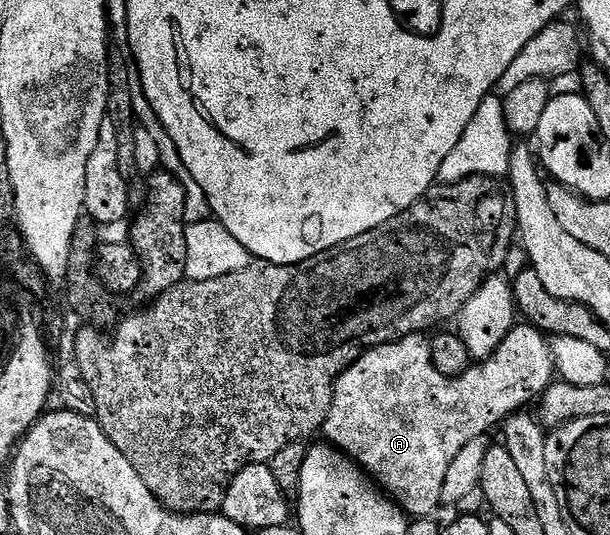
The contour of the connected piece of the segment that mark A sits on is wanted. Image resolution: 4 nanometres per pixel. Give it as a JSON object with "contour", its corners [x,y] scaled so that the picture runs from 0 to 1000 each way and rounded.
{"contour":[[[848,606],[802,669],[772,682],[748,707],[731,707],[710,688],[707,643],[693,624],[672,624],[649,639],[633,639],[597,654],[559,705],[549,708],[549,731],[536,783],[530,789],[528,817],[552,841],[590,871],[597,886],[618,903],[623,916],[675,970],[707,968],[718,946],[728,944],[723,912],[730,882],[749,845],[769,822],[793,817],[839,774],[879,750],[880,740],[903,720],[911,705],[910,675],[903,664],[898,626],[879,609]]]}

